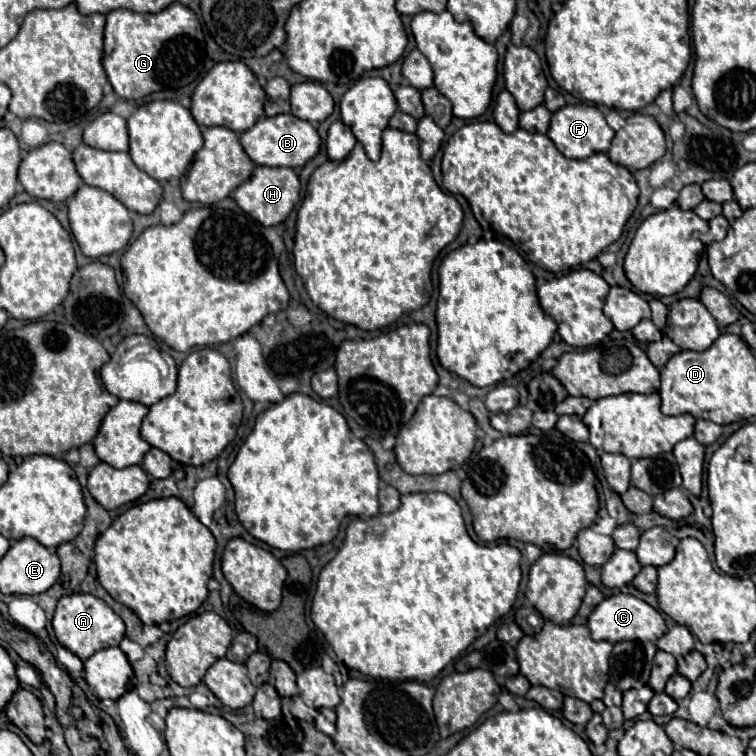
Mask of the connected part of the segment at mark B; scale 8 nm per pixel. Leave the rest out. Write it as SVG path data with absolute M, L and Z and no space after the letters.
M278 114L272 118L260 118L250 130L240 134L240 144L250 160L258 166L288 166L302 168L320 148L320 136L316 128L292 114Z

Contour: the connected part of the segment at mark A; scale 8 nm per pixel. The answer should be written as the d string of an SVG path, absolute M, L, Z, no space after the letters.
M82 592L62 596L58 600L56 610L54 610L54 618L52 618L52 626L54 626L56 640L64 648L74 652L80 660L90 658L96 650L102 650L108 646L118 646L120 640L124 638L122 618L106 602L100 602L100 598L96 598L92 594L82 594Z

